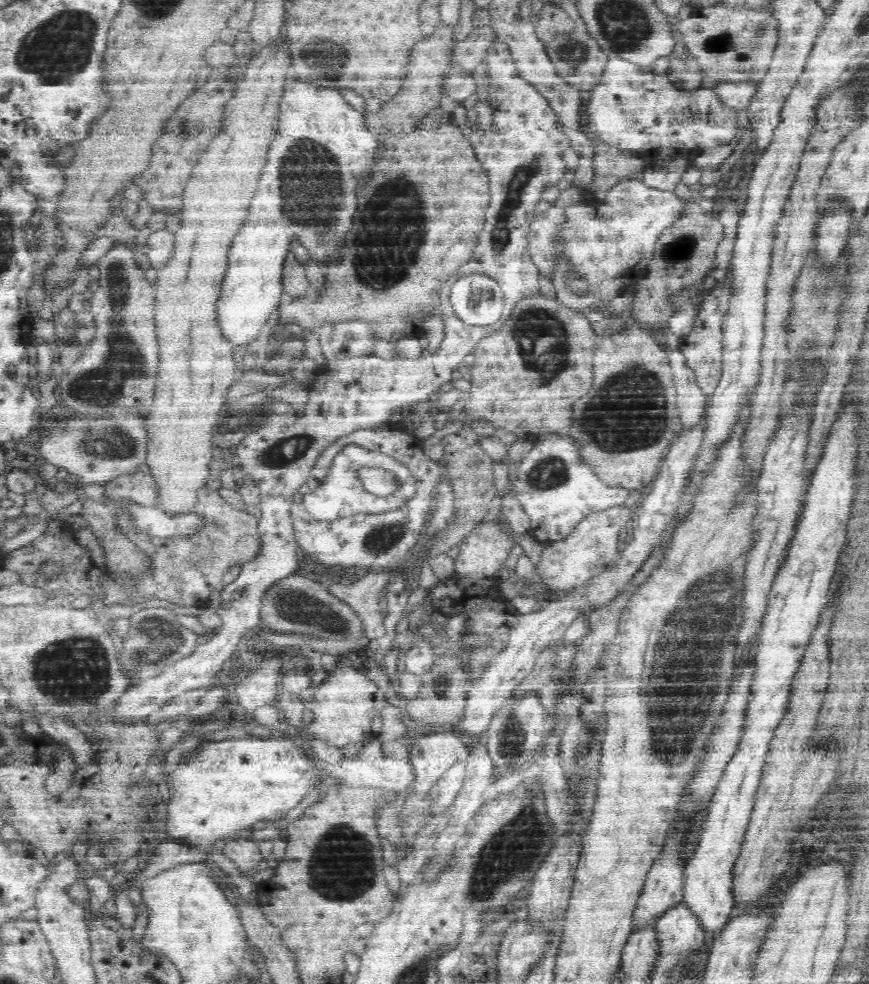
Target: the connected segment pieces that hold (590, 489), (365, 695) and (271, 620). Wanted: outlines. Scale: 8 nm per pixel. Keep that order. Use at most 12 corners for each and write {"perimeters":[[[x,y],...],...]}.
{"perimeters":[[[541,435],[518,468],[526,533],[545,544],[631,502],[577,438]],[[338,664],[316,686],[306,736],[339,748],[377,738],[389,700]],[[295,573],[261,600],[261,628],[365,644],[361,615]]]}

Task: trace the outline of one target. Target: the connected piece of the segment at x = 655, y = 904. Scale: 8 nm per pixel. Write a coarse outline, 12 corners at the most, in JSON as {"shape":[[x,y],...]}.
{"shape":[[666,846],[648,872],[630,935],[682,905],[683,868]]}

